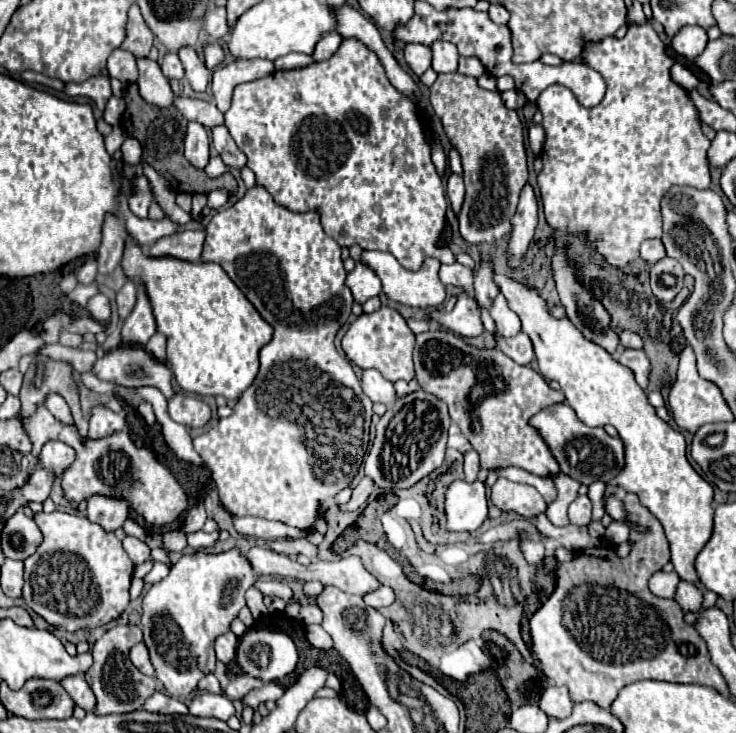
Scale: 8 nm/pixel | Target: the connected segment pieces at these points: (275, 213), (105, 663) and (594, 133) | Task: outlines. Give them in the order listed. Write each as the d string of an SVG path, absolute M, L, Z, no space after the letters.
M253 186L245 192L245 196L241 200L237 200L231 208L225 208L221 212L217 212L209 226L205 228L207 238L205 238L205 246L203 246L203 254L201 254L201 262L217 262L227 274L229 278L239 286L239 290L247 296L247 300L257 308L257 312L275 328L271 342L267 342L261 352L259 352L259 360L261 360L261 368L257 378L253 380L253 384L241 394L239 402L235 404L235 412L229 418L221 418L219 424L205 434L199 434L193 438L193 446L197 450L197 454L203 458L203 462L209 466L211 476L215 480L215 486L219 490L219 498L223 508L231 514L231 516L259 516L259 518L267 518L267 520L279 520L285 522L289 526L295 528L305 528L309 530L313 526L313 520L319 512L319 506L329 502L337 492L341 492L343 488L349 486L349 482L353 480L353 476L359 472L363 454L367 450L367 442L369 442L369 426L371 426L371 400L365 398L363 390L361 390L361 382L357 380L353 368L349 362L345 362L345 358L335 350L335 334L337 330L347 322L347 318L351 316L351 304L353 304L353 296L351 290L345 286L345 268L343 268L343 260L341 260L341 248L339 244L329 238L319 222L317 212L305 212L305 214L297 214L291 212L279 204L273 202L271 194L263 188L263 186Z
M115 626L107 630L93 646L93 666L85 672L85 680L97 698L97 706L93 712L97 714L127 714L133 710L141 710L145 698L157 690L155 678L141 674L129 660L129 650L133 644L143 640L143 632L139 626Z
M631 24L623 38L609 36L609 38L601 38L601 42L585 42L581 58L585 60L585 64L589 68L597 70L603 76L603 80L607 84L607 92L605 92L603 100L597 106L593 106L593 108L581 106L577 102L575 94L571 90L565 90L563 86L549 86L549 88L545 88L541 92L541 96L537 98L537 108L543 114L543 122L541 124L545 128L545 144L543 144L543 150L541 150L543 170L539 172L537 182L539 182L539 190L541 190L541 200L543 200L543 206L545 206L547 224L553 230L559 230L563 234L581 234L581 236L585 236L587 246L591 246L595 252L599 252L607 260L607 264L611 264L615 268L625 268L629 262L639 258L639 246L641 246L643 240L661 238L661 234L663 234L663 228L661 228L661 198L669 192L671 186L679 184L679 186L693 186L693 188L709 188L711 172L709 172L707 150L709 150L711 142L701 132L699 112L697 112L689 92L671 78L671 66L675 62L673 62L671 56L665 54L665 44L661 42L657 32L649 24L641 24L641 26Z

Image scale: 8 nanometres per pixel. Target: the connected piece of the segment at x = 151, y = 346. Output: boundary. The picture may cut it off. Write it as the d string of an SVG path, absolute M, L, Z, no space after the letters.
M159 332L155 336L151 336L151 340L147 342L145 350L149 350L149 354L153 354L153 358L157 358L157 362L165 362L165 336L161 336Z

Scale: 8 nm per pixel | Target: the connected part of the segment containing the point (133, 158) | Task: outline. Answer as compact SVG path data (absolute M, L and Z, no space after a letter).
M127 138L121 146L121 152L123 152L123 164L135 166L141 162L141 144L135 138Z

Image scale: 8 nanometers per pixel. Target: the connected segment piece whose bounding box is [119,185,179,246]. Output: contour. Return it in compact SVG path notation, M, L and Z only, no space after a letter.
M120 185L119 214L121 214L121 220L125 222L125 228L131 234L131 238L137 240L141 246L151 246L159 238L169 236L169 234L175 234L179 230L179 224L175 224L169 216L165 216L163 220L151 220L151 218L141 220L135 214L131 214L131 210L127 208L127 198L125 198Z

